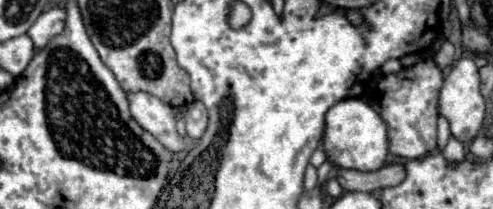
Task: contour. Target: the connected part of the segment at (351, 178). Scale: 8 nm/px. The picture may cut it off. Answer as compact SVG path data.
M400 164L384 166L376 172L360 172L360 170L346 170L340 168L336 180L344 190L360 190L360 192L374 192L386 186L400 184L404 180L404 168Z

